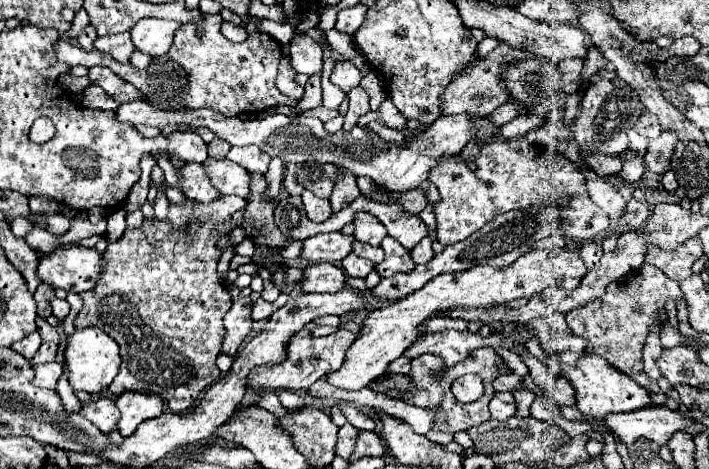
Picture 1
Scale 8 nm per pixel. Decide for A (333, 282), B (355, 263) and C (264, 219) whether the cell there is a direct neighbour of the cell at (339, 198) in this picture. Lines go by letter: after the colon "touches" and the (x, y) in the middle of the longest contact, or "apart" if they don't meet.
A: apart
B: apart
C: apart

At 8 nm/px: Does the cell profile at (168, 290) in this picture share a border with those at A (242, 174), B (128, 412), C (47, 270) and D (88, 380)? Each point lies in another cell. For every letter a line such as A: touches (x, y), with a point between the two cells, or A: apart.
A: touches (235, 195)
B: touches (156, 394)
C: touches (98, 276)
D: touches (100, 328)

